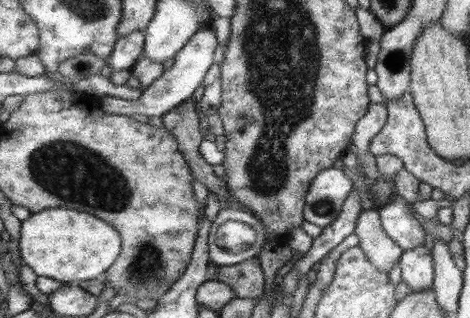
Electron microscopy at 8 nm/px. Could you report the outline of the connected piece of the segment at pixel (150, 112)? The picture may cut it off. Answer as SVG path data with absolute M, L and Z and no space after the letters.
M210 26L200 27L192 37L186 41L186 44L174 54L173 63L170 68L164 69L164 72L148 85L136 100L125 100L114 98L113 96L100 96L98 98L99 106L106 113L130 115L144 114L148 117L156 116L160 118L163 114L172 110L174 106L182 104L186 98L192 97L192 92L201 85L203 76L212 64L214 49L216 48L217 40L214 30Z

